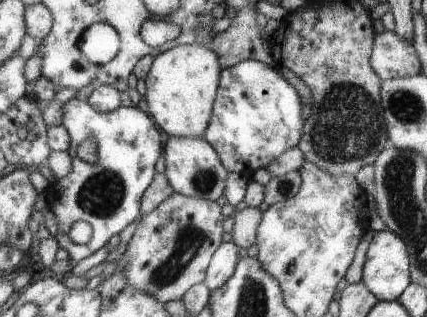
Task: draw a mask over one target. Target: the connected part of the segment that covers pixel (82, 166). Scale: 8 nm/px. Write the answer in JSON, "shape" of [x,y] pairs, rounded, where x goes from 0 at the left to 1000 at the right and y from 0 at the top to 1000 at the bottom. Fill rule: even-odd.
{"shape":[[[178,309],[164,312],[148,325],[148,397],[159,416],[164,451],[157,486],[164,495],[166,530],[159,552],[112,577],[101,618],[103,647],[122,666],[133,703],[129,754],[133,779],[150,785],[159,801],[159,817],[176,833],[180,823],[197,817],[230,792],[234,779],[248,773],[248,760],[272,741],[295,716],[309,691],[328,681],[326,647],[333,640],[335,609],[354,584],[361,565],[361,514],[379,483],[379,426],[365,407],[365,391],[356,385],[347,363],[337,360],[321,334],[286,338],[255,353],[234,353],[215,344],[204,319]],[[204,432],[215,432],[225,445],[225,508],[201,511],[178,489],[178,464],[194,451]],[[173,697],[197,697],[213,716],[211,754],[201,767],[183,773],[169,767],[159,748],[159,722]]]}

